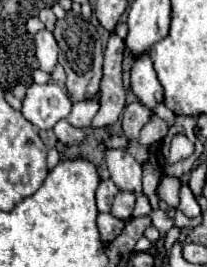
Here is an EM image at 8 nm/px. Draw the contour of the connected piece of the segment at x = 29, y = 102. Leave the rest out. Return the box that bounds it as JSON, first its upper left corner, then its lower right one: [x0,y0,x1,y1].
[21,83,73,131]

